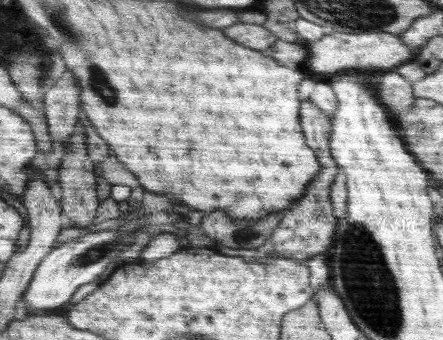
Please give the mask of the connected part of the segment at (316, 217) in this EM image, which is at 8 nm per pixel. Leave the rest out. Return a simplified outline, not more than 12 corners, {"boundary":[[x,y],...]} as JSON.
{"boundary":[[319,176],[285,210],[257,248],[215,246],[221,254],[267,263],[271,255],[306,261],[329,250],[337,224]]}

